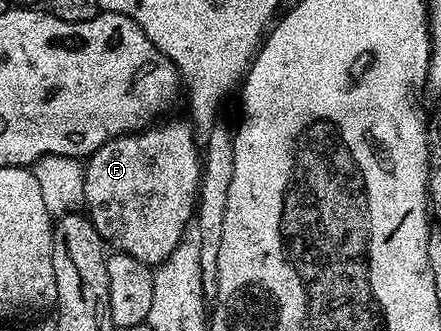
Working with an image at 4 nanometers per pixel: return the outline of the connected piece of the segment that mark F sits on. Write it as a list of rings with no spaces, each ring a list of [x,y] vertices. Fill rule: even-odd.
[[[187,119],[184,120],[168,120],[165,124],[156,122],[135,134],[120,136],[117,140],[106,142],[99,150],[87,157],[86,160],[86,167],[84,169],[83,207],[86,209],[88,219],[92,221],[92,224],[98,230],[98,234],[104,239],[105,245],[107,245],[109,249],[130,254],[134,258],[141,260],[143,264],[149,266],[161,264],[161,262],[174,251],[178,246],[178,242],[183,240],[186,233],[189,231],[190,221],[197,211],[197,196],[200,193],[201,182],[202,152],[198,144],[196,148],[195,134],[197,135],[197,133],[194,131],[193,125],[189,123]]]

